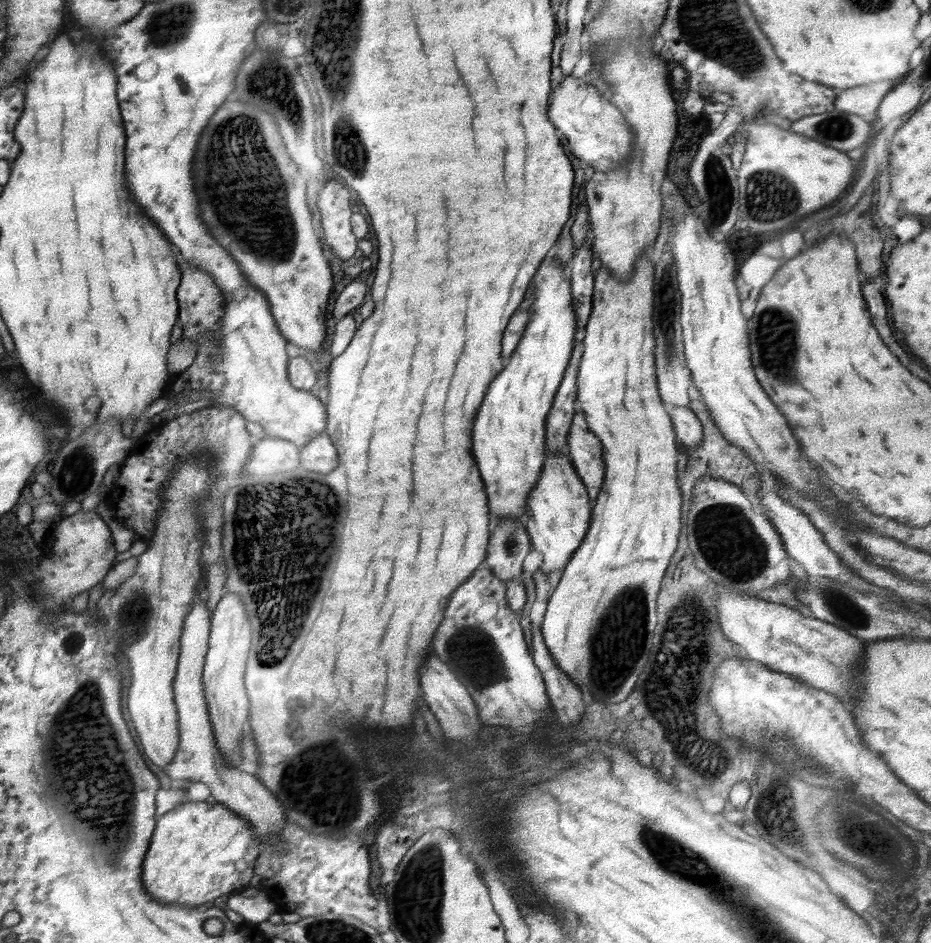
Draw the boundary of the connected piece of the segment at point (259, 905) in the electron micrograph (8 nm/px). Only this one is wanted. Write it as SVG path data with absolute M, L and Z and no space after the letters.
M264 890L257 896L234 895L228 899L228 908L236 910L245 922L264 926L268 924L269 917L278 912L279 904Z

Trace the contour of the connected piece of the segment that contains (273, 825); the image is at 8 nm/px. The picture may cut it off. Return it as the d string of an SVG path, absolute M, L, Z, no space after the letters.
M198 591L192 599L192 607L184 617L182 637L180 637L180 656L176 677L174 677L174 702L178 710L179 744L176 756L163 770L170 779L184 779L190 782L204 782L210 787L210 799L226 805L228 809L236 811L244 819L254 825L254 833L262 843L272 843L280 854L286 854L288 846L284 838L280 838L280 829L284 829L284 812L280 802L274 798L272 791L252 773L240 769L239 764L228 763L212 733L212 723L208 717L208 707L203 689L202 674L205 656L208 650L208 638L211 626L211 617L207 607L198 596Z

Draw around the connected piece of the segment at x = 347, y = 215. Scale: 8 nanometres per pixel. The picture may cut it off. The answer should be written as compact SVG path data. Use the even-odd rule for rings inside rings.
M330 178L330 182L320 191L317 201L324 228L322 240L344 261L352 258L354 252L358 250L357 238L352 234L350 225L355 208L349 189L348 186L343 186L334 182L334 178Z

